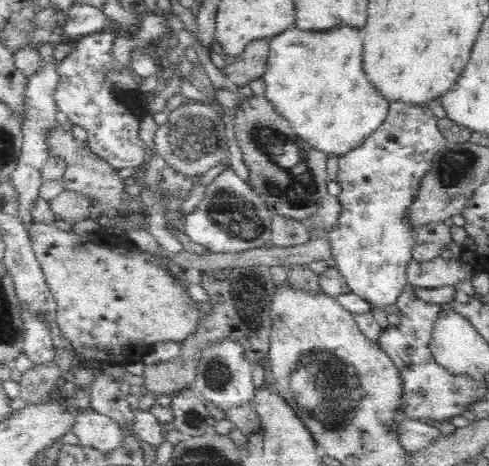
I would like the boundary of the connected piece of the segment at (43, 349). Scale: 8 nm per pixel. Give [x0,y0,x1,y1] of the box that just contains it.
[24,311,57,366]

